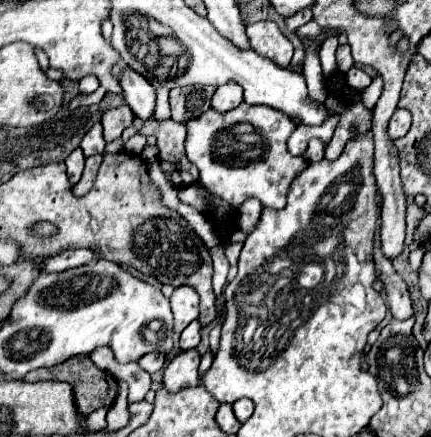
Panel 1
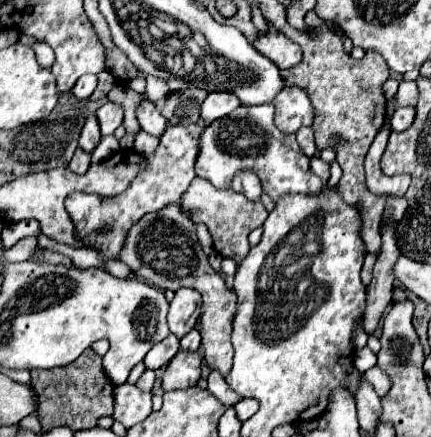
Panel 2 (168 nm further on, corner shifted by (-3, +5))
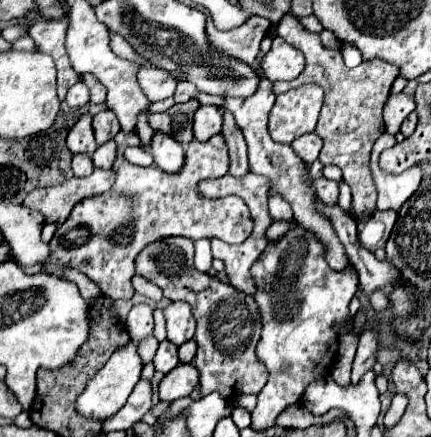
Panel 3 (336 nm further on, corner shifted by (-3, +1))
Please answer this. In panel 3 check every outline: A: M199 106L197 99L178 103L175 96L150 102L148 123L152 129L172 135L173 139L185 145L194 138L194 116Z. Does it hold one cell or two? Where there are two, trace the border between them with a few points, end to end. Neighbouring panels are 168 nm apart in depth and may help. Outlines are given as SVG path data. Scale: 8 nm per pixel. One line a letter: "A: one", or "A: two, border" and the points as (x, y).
A: two, border (177, 101), (161, 112), (149, 114)

